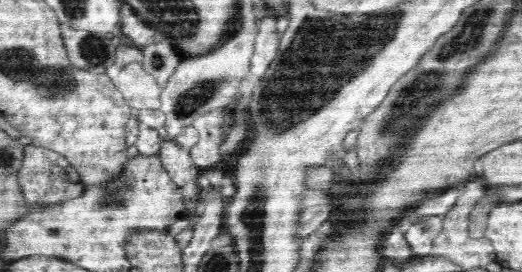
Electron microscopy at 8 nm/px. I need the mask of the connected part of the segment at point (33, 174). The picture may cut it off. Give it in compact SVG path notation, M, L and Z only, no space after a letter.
M36 145L25 146L23 163L17 175L26 201L26 208L28 208L28 214L40 212L44 208L50 208L54 204L64 202L64 200L78 198L84 192L85 183L82 182L78 171L70 165L64 156Z

